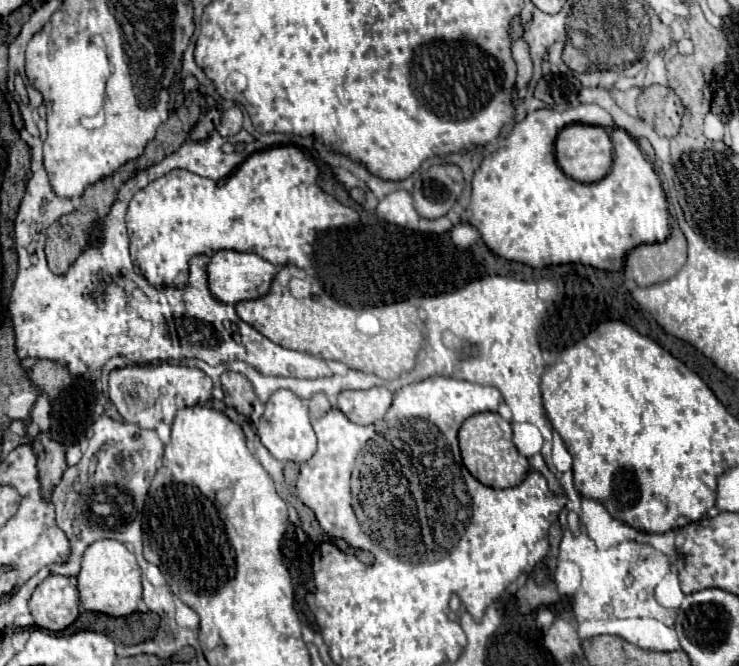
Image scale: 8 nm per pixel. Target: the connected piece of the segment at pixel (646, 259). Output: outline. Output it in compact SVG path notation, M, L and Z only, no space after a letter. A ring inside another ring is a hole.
M678 226L672 236L658 244L642 244L626 256L624 274L638 286L658 284L670 280L686 262L686 238Z

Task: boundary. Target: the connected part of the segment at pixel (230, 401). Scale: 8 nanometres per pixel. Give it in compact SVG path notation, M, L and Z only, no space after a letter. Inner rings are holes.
M224 372L222 374L222 390L224 390L224 404L236 408L240 414L250 416L254 404L254 390L252 384L238 372Z

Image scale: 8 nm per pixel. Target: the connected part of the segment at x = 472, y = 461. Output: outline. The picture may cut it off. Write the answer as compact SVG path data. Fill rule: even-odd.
M480 412L470 416L458 432L458 442L460 442L460 454L462 454L464 466L484 486L512 488L512 486L518 486L528 474L530 464L512 444L510 424L496 412Z

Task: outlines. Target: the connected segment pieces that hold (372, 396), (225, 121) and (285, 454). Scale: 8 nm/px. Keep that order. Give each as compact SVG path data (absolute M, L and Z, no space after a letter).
M386 388L346 390L338 396L338 408L354 424L374 424L384 418L392 404L392 394Z
M232 106L222 114L218 132L220 132L220 136L228 138L228 136L238 134L240 130L242 130L242 110L238 106Z
M278 390L270 396L266 410L258 424L258 434L262 444L270 450L270 454L282 462L306 462L316 452L316 436L310 424L310 398L298 398L290 390Z

